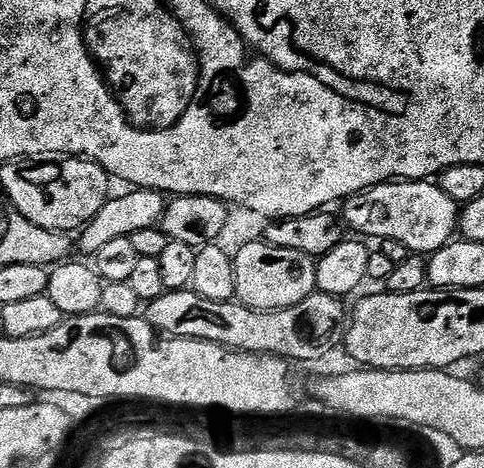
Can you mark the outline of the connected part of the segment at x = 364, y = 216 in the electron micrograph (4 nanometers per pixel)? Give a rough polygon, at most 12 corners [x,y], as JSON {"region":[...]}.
{"region":[[392,181],[342,204],[356,236],[430,257],[460,204],[435,181]]}

